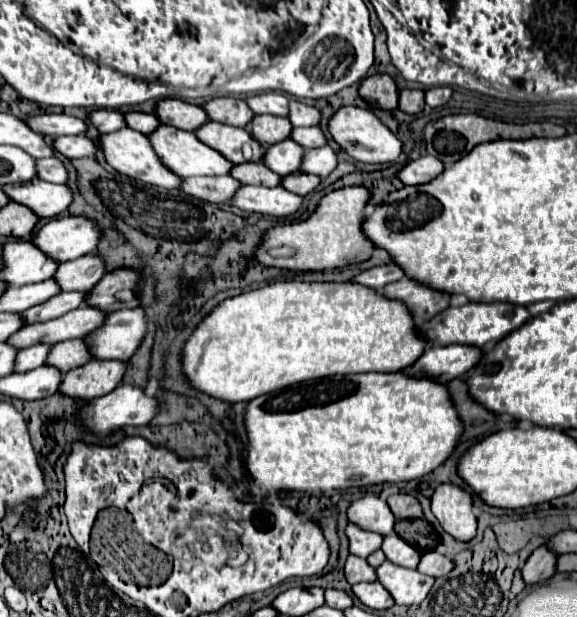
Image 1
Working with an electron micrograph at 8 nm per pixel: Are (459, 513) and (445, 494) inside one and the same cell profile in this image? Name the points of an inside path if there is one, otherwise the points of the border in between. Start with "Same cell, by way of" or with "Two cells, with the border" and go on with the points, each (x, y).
Same cell, by way of (447, 507)

